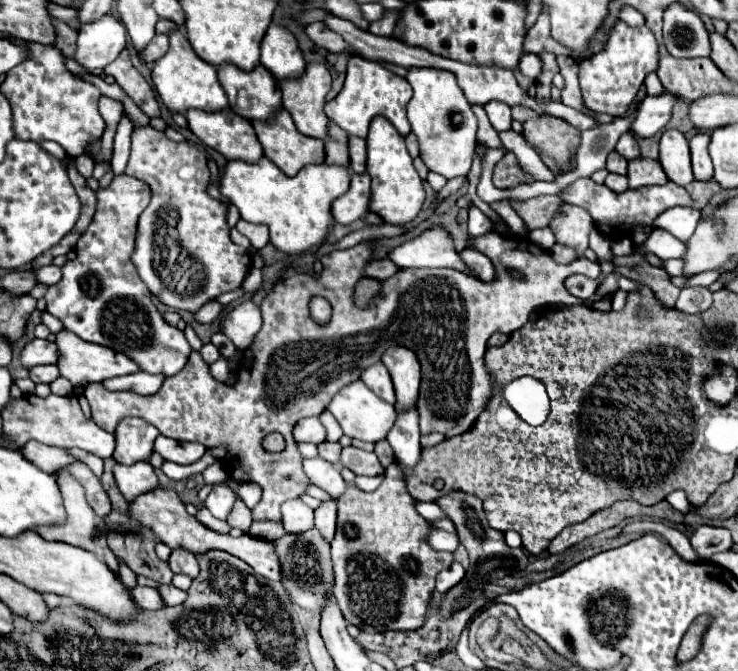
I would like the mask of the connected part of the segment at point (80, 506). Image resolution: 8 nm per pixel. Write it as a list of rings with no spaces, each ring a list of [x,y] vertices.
[[[60,471],[56,475],[56,483],[62,491],[66,521],[62,525],[50,525],[50,527],[36,529],[38,535],[46,541],[62,541],[62,543],[70,543],[74,547],[82,547],[86,551],[94,551],[92,531],[98,523],[98,517],[86,503],[84,489],[66,471]]]

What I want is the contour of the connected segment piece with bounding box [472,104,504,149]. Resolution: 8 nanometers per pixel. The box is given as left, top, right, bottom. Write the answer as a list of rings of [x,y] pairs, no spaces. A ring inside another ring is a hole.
[[[474,104],[472,111],[474,111],[476,119],[478,119],[478,135],[476,135],[476,141],[478,141],[480,145],[490,147],[490,149],[504,149],[502,143],[500,143],[500,139],[498,139],[496,129],[494,129],[494,127],[490,125],[490,121],[488,121],[488,115],[486,115],[484,107]]]

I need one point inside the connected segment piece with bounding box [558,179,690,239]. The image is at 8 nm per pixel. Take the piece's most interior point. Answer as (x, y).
(614, 213)

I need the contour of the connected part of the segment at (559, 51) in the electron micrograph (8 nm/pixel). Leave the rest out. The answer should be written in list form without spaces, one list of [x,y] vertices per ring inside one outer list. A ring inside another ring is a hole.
[[[546,5],[542,7],[542,13],[540,13],[536,25],[526,33],[524,51],[530,51],[530,53],[550,51],[550,53],[556,53],[556,55],[566,55],[566,57],[576,59],[574,53],[570,53],[570,49],[566,49],[566,45],[562,45],[562,43],[552,39],[552,35],[550,35],[550,19],[548,19]]]

